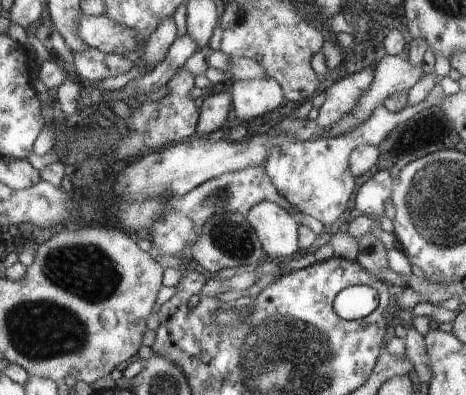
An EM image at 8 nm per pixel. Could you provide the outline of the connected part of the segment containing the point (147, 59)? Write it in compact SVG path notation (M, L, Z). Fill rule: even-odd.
M170 17L162 23L162 27L148 41L143 62L147 63L149 69L155 69L156 65L166 60L167 54L179 38L177 21Z

